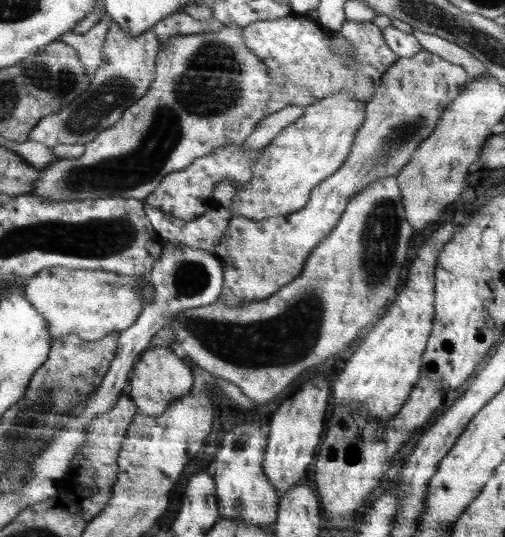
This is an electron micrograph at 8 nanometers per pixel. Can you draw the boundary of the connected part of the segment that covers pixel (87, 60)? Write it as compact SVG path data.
M104 17L85 33L70 30L60 38L62 42L76 50L86 74L90 77L103 61L102 49L111 21L110 17Z

